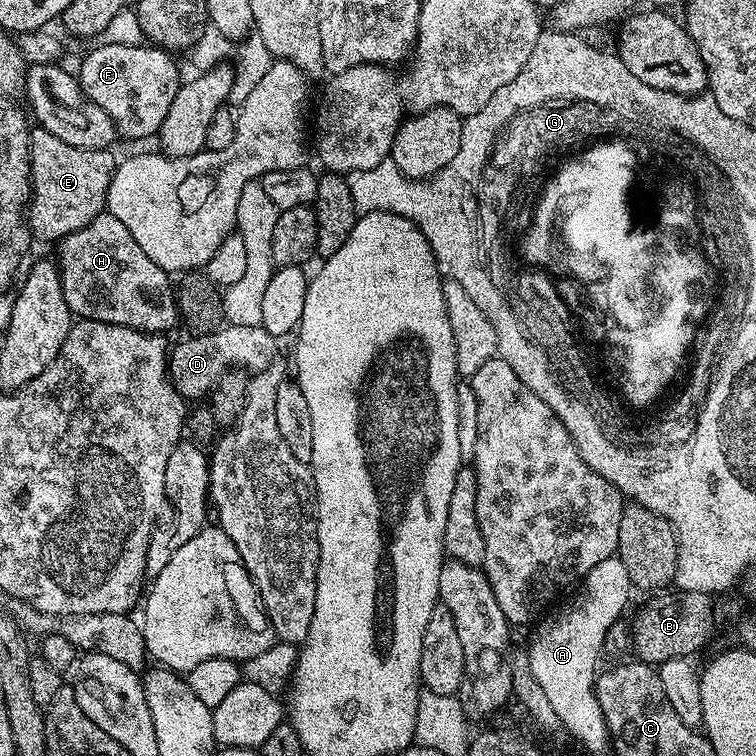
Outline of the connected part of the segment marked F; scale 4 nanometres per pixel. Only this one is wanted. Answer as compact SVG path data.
M101 42L93 52L88 52L84 56L84 61L80 64L78 79L80 88L84 95L90 98L114 122L117 133L128 140L144 140L147 136L155 137L159 133L162 122L166 118L166 113L170 110L170 102L174 102L174 94L178 94L182 83L182 75L176 69L176 64L171 55L163 48L155 46L114 46L107 42Z

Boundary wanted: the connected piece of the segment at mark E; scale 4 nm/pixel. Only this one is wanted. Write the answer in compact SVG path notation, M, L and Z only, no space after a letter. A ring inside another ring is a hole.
M39 126L33 127L30 132L30 166L32 167L32 199L29 200L26 209L26 223L28 225L29 233L33 237L36 236L40 240L52 240L52 242L59 242L66 234L74 234L74 230L82 230L82 226L86 226L101 212L105 211L108 203L108 191L110 190L110 182L114 178L114 170L116 169L118 160L117 157L112 157L113 153L106 148L99 148L98 150L82 150L82 146L69 146L67 142L62 142L62 138L54 138L54 134L50 134L45 128Z

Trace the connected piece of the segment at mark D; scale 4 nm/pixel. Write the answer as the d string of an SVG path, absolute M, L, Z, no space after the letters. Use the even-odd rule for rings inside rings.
M222 326L217 332L199 338L187 338L177 348L171 349L168 357L168 375L180 395L189 401L199 396L207 397L222 374L234 368L243 368L255 374L278 360L277 337L260 326Z

